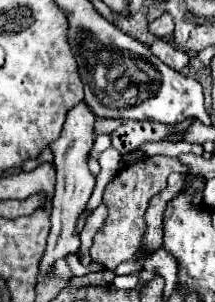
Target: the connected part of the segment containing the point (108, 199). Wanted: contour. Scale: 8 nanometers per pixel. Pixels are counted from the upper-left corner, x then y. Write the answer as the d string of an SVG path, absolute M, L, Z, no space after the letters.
M149 156L145 162L137 162L129 168L125 168L119 176L115 176L105 192L103 192L103 202L109 208L109 218L107 224L103 224L95 238L93 238L93 246L91 246L91 256L95 256L97 264L103 264L105 268L115 270L121 262L131 260L135 256L135 252L139 250L141 244L141 236L145 232L145 222L143 222L143 214L147 210L147 204L151 200L151 196L159 194L165 186L167 186L167 178L171 172L187 172L185 166L179 164L177 158L167 158L167 156Z

